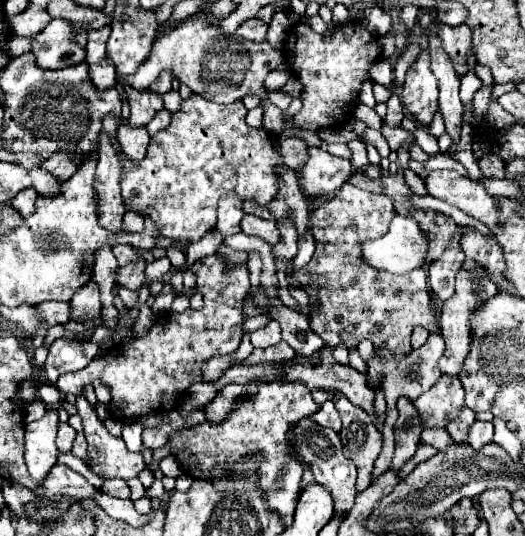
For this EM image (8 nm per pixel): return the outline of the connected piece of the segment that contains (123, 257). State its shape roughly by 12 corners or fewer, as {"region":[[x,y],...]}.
{"region":[[113,245],[113,255],[119,267],[137,261],[131,245]]}

